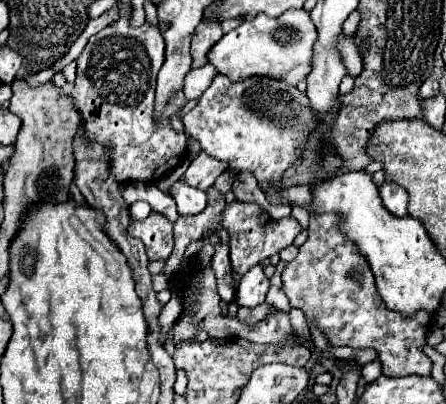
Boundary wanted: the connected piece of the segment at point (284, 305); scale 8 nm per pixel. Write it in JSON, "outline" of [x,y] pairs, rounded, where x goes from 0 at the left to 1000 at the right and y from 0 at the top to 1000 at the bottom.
{"outline":[[[628,644],[619,658],[617,678],[605,691],[605,713],[596,733],[596,748],[612,755],[635,772],[648,772],[652,765],[648,743],[632,720],[630,676],[641,658],[641,649]]]}

